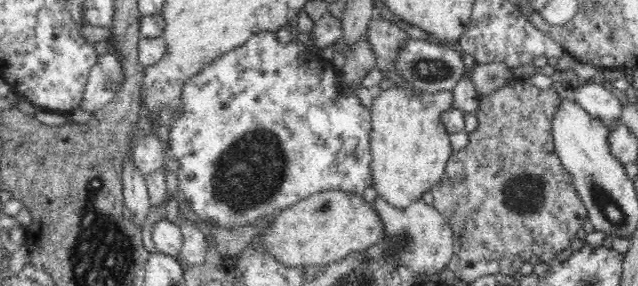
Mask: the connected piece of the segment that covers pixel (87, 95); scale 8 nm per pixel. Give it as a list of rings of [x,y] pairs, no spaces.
[[[116,52],[100,55],[90,69],[80,109],[93,115],[116,96],[124,81],[120,56]]]

